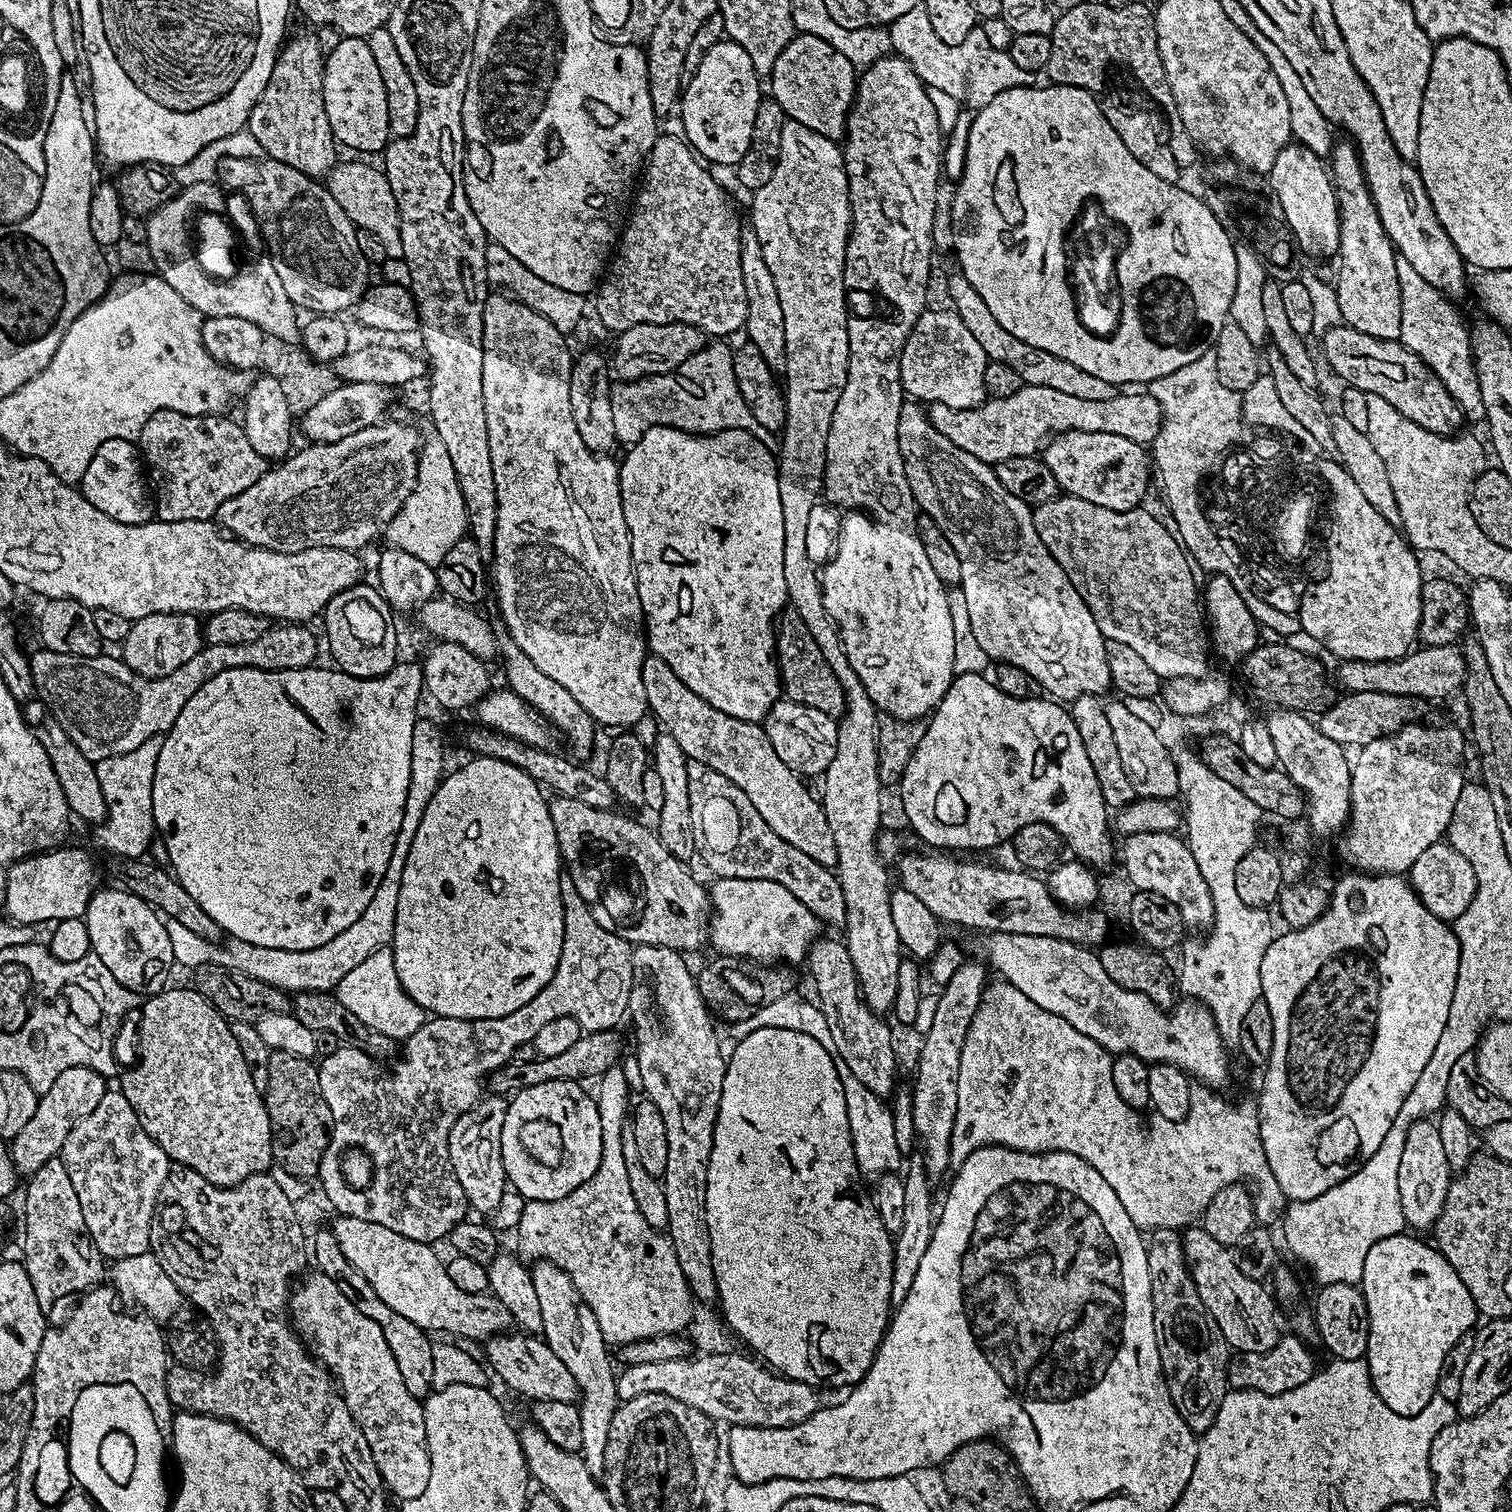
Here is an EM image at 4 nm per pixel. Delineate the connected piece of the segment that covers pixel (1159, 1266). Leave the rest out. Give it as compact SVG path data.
M1157 1228L1147 1237L1148 1269L1152 1275L1152 1309L1158 1358L1170 1398L1190 1430L1202 1434L1214 1426L1218 1406L1229 1392L1230 1349L1222 1330L1210 1318L1188 1272L1182 1236L1175 1228Z

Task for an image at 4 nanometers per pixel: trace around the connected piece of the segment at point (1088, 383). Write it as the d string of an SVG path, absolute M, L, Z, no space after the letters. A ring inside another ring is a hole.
M959 270L953 271L953 276L948 280L948 296L952 299L951 307L962 318L962 322L966 322L966 330L970 330L974 338L978 338L989 360L1002 362L1005 366L1018 370L1018 378L1022 378L1025 384L1050 386L1050 390L1058 390L1061 394L1071 394L1073 398L1086 398L1093 402L1106 402L1106 398L1114 398L1118 395L1117 385L1105 382L1095 374L1086 374L1086 370L1078 370L1074 362L1066 362L1066 358L1058 358L1046 350L1038 350L1038 346L1030 346L1014 338L1014 334L1002 330L998 318L990 314L986 302L978 298L974 286L966 282L966 278Z

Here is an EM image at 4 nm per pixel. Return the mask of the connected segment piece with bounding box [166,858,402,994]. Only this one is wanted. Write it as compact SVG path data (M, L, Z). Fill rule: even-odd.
M393 858L390 862L383 882L378 886L374 898L370 898L370 904L342 934L330 938L322 946L314 950L274 950L266 946L254 946L250 942L229 939L228 945L224 942L198 938L198 934L193 934L191 930L186 930L186 926L181 924L166 923L166 934L170 938L170 950L172 959L177 965L180 964L187 970L195 970L199 964L217 964L238 970L242 974L250 974L250 978L258 978L275 988L283 988L289 994L297 992L332 992L336 983L358 962L370 958L374 950L386 948L391 945L394 934L394 922L396 921L396 911L398 910L398 890L400 889L400 869L402 867L399 859Z

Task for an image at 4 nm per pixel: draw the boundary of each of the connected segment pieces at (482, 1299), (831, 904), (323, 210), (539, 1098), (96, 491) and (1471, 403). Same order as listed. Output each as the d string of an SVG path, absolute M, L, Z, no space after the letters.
M337 1215L335 1219L330 1229L342 1254L346 1254L354 1270L358 1270L358 1274L362 1274L362 1278L374 1286L378 1298L382 1298L382 1302L386 1302L394 1314L410 1318L414 1326L423 1328L429 1334L449 1332L452 1338L465 1336L468 1340L481 1342L507 1333L513 1327L510 1310L506 1310L496 1296L488 1292L466 1294L466 1290L458 1290L458 1286L450 1282L445 1261L440 1261L432 1244L402 1238L402 1234L386 1230L386 1226L378 1226L362 1218Z
M689 760L688 777L690 778L690 818L694 821L694 842L699 859L704 859L704 864L713 872L713 877L725 880L726 878L746 878L747 880L765 880L766 882L778 882L778 886L786 886L802 906L810 910L825 925L843 925L846 918L846 897L842 894L840 877L835 871L829 870L814 858L809 858L807 854L802 854L802 850L797 850L795 846L790 846L770 826L766 826L766 818L754 810L754 802L726 778L726 774L718 774L706 762Z
M226 158L220 161L216 174L225 189L240 188L253 218L260 223L260 232L268 247L267 259L274 274L282 284L282 290L286 290L286 298L290 298L297 309L304 311L305 308L305 313L308 314L344 314L347 308L348 311L355 309L366 291L364 268L360 265L362 256L354 240L344 233L350 228L348 215L344 213L342 206L338 206L338 202L334 202L327 187L319 179L267 158Z
M559 1080L558 1082L542 1082L542 1086L530 1086L526 1090L515 1093L508 1100L508 1109L506 1110L506 1122L502 1122L502 1162L504 1163L504 1174L509 1185L512 1184L525 1197L525 1201L534 1200L561 1200L566 1198L566 1194L570 1194L574 1190L578 1190L578 1186L582 1186L582 1182L586 1182L594 1174L594 1170L598 1170L598 1162L602 1158L602 1118L598 1114L598 1106L596 1105L593 1093L587 1092L583 1083L575 1080Z
M107 440L98 446L94 458L86 466L86 474L82 474L79 490L90 502L114 522L127 524L147 524L154 516L154 496L146 479L146 468L137 445L131 440Z
M1397 255L1396 269L1400 271L1398 274L1398 290L1402 294L1400 343L1405 344L1440 379L1442 386L1452 395L1454 402L1460 407L1461 413L1467 419L1469 416L1472 420L1483 421L1484 407L1482 406L1482 394L1476 377L1476 366L1472 363L1472 341L1470 339L1469 325L1467 323L1464 325L1464 320L1460 317L1459 310L1452 305L1455 303L1452 303L1449 297L1439 292L1437 288L1430 286L1430 282L1426 282L1422 278L1422 274L1418 274L1418 270L1414 270L1414 266L1410 266L1410 262L1406 262L1406 258Z

